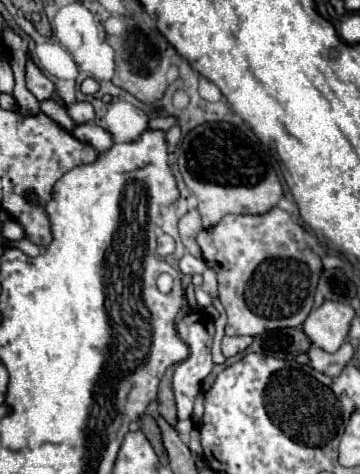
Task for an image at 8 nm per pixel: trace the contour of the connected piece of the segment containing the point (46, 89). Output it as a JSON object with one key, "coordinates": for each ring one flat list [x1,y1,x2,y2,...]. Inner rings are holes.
{"coordinates":[[28,60,26,64,26,86,40,102,50,100,56,94,54,84,40,72,40,68,32,60]]}

